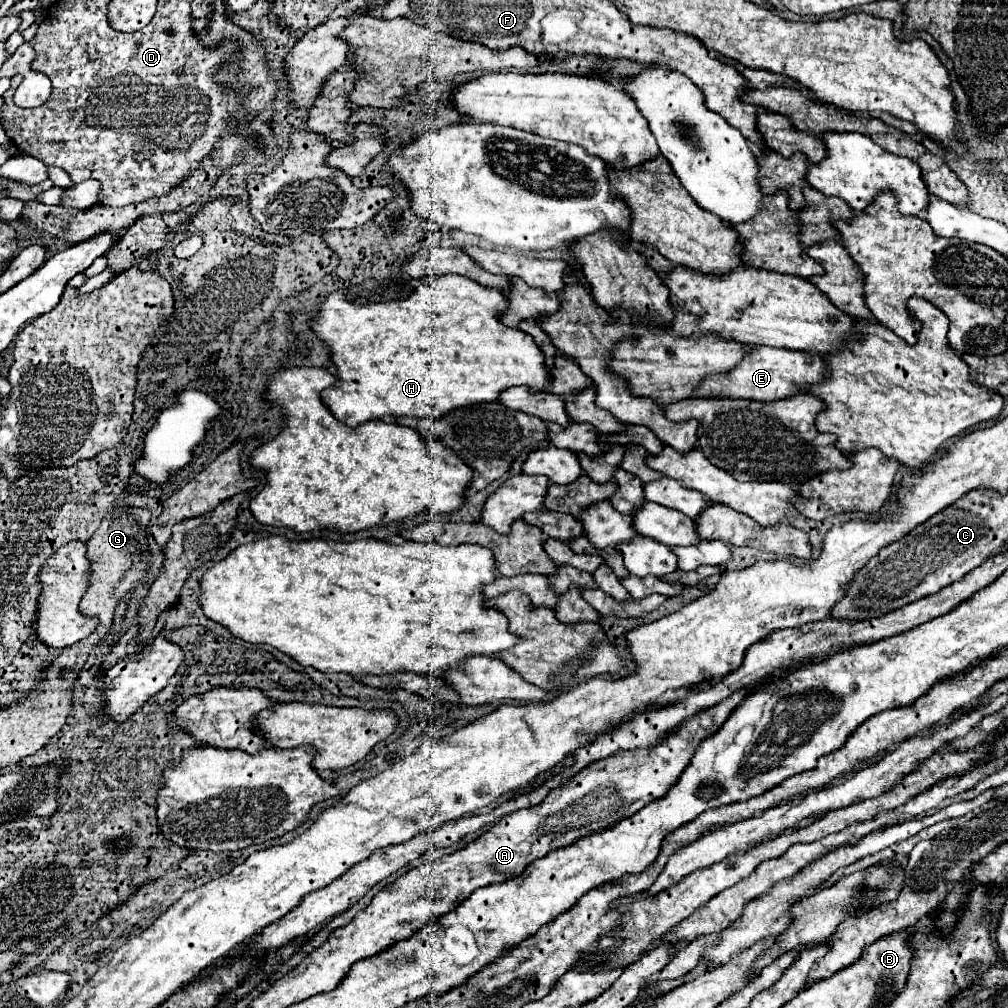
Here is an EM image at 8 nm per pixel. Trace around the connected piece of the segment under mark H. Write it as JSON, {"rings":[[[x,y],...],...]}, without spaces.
{"rings":[[[400,275],[398,279],[384,279],[384,281],[376,281],[376,279],[366,279],[358,285],[352,285],[348,289],[340,289],[334,293],[324,295],[322,303],[316,307],[316,315],[310,319],[310,329],[316,333],[318,339],[322,339],[324,347],[330,349],[330,357],[332,363],[338,369],[338,379],[332,387],[322,391],[322,401],[324,405],[330,409],[330,413],[346,423],[346,425],[360,425],[364,421],[370,419],[388,419],[388,417],[400,417],[400,415],[412,415],[412,417],[440,417],[456,407],[464,407],[464,405],[472,405],[472,403],[488,403],[488,401],[496,401],[500,391],[514,387],[514,385],[528,385],[532,391],[544,391],[548,385],[548,369],[544,365],[544,355],[542,351],[536,347],[534,339],[516,329],[516,327],[506,327],[500,323],[498,313],[506,307],[506,299],[504,293],[500,289],[490,289],[490,287],[482,287],[480,283],[462,277],[462,275],[440,275],[440,277],[422,277],[422,279],[412,279],[408,275]]]}

